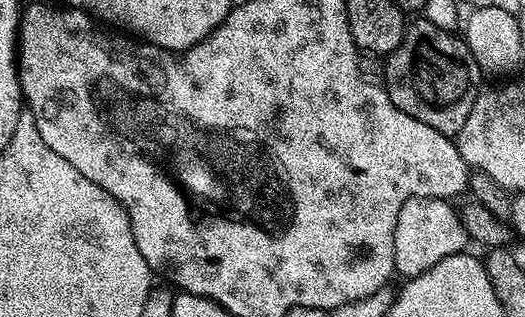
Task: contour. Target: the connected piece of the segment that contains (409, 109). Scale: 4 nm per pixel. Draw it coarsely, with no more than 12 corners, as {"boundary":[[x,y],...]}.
{"boundary":[[417,20],[387,55],[399,110],[460,133],[482,71],[459,33]]}

